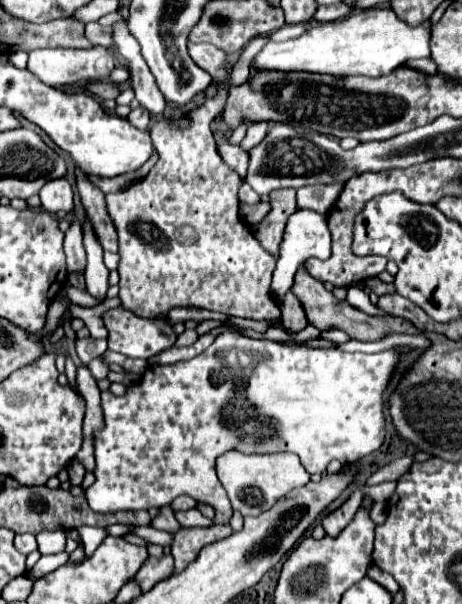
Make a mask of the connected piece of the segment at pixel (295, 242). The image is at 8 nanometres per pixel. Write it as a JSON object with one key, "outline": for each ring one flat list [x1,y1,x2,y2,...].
{"outline":[[297,209,293,213,293,217,289,217,289,225,285,229,285,237,283,237,283,245,281,245,281,257,277,259,277,267,273,271,271,293,275,299,283,297,291,289,293,277,295,277,299,265,303,265,311,257,317,257,317,259,331,257,331,233,327,227,327,217,317,211,311,211,311,209]]}

